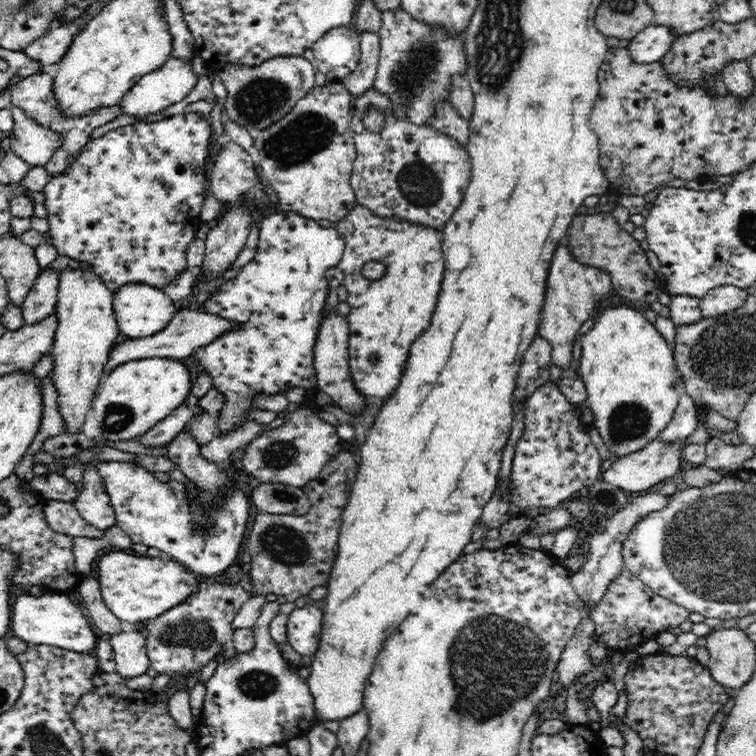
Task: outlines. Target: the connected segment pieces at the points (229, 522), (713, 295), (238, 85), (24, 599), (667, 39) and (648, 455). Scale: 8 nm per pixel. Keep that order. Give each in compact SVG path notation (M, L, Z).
M102 461L102 464L98 464L98 473L104 481L117 525L126 531L133 544L143 543L148 547L158 548L164 557L178 561L197 576L221 575L235 564L242 548L242 540L246 538L248 532L248 518L250 518L250 502L238 487L229 494L221 507L202 512L197 500L193 507L186 501L186 484L154 474L136 462Z
M732 285L716 287L700 299L704 317L719 317L740 308L747 299L746 289Z
M277 56L258 66L226 65L217 72L227 90L224 111L236 125L246 128L252 137L278 122L311 88L316 86L313 63L300 56Z
M67 592L43 593L42 596L22 593L22 596L17 596L11 609L10 628L14 637L28 644L50 645L84 653L92 653L96 646L96 635L91 625Z
M652 24L631 39L627 49L636 62L650 64L662 60L677 38L671 26Z
M654 439L648 442L644 448L618 457L610 466L610 469L602 473L600 480L612 483L627 493L644 492L644 490L648 490L648 488L652 488L672 477L678 478L680 471L684 467L681 454L682 440L673 445L666 445L660 439Z

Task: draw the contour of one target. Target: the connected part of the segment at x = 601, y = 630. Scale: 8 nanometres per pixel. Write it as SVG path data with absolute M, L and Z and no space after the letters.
M624 569L610 583L601 601L591 610L591 618L595 624L596 638L610 648L624 651L650 641L670 626L686 627L690 613L686 607L654 593L637 576Z

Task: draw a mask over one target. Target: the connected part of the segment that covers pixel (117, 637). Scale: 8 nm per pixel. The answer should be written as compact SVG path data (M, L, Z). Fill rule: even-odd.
M147 623L125 627L122 632L108 636L116 662L116 672L128 681L141 674L151 673L147 655Z

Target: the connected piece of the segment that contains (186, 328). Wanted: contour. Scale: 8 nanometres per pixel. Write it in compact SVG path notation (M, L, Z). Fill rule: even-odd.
M182 308L175 315L173 320L162 330L153 336L144 338L121 338L118 340L112 350L110 356L104 364L104 376L108 376L117 366L130 362L131 360L150 359L150 358L172 358L182 359L186 356L194 355L198 348L214 342L218 337L222 337L225 333L235 328L235 324L225 320L218 315L204 313L198 310L188 310Z

